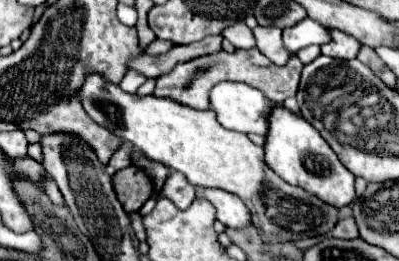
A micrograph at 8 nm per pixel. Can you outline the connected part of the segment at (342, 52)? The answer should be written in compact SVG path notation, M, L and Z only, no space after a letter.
M331 29L331 35L333 35L333 43L327 43L325 47L321 47L323 55L329 55L335 59L355 59L357 57L361 43L355 37L341 33L337 29Z

